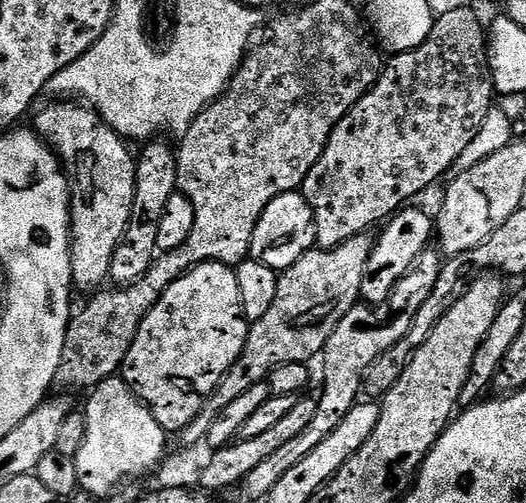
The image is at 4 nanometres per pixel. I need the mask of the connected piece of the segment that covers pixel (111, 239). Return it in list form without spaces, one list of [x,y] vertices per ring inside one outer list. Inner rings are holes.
[[[59,99],[39,113],[38,136],[55,150],[60,162],[69,174],[71,187],[71,279],[76,290],[100,288],[109,278],[109,263],[113,263],[113,251],[131,225],[133,199],[135,198],[135,162],[133,153],[127,150],[128,142],[100,119],[94,109],[71,99]]]

